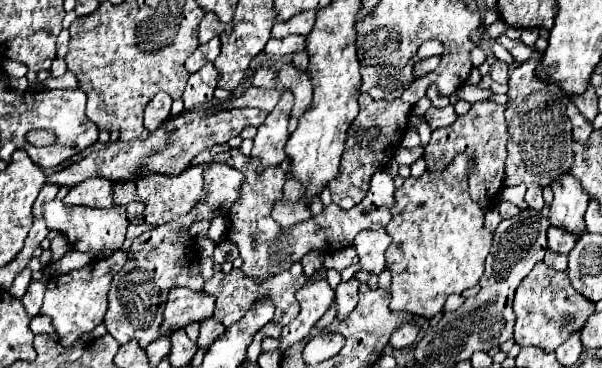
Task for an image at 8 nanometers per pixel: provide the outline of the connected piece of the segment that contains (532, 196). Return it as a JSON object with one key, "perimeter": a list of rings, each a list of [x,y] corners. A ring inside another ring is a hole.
{"perimeter":[[[533,184],[527,186],[524,200],[528,204],[529,209],[541,210],[541,208],[543,208],[543,200],[541,200],[541,190],[539,190],[539,186],[533,186]]]}

